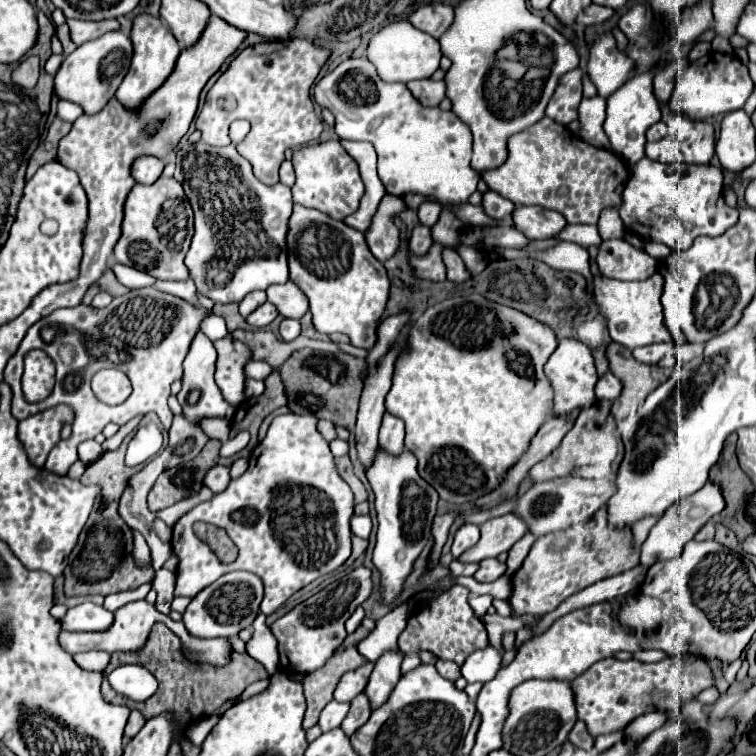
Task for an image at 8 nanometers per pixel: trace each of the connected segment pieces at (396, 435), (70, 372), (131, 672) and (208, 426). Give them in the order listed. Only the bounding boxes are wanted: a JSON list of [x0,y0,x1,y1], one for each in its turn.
[[380,412,404,454],[4,286,214,476],[108,664,158,702],[200,418,230,442]]

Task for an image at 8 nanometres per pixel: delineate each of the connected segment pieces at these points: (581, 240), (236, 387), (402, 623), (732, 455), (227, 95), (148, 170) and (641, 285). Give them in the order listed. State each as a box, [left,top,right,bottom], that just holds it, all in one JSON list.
[[558,226,602,248],[214,336,250,404],[358,604,410,662],[710,436,754,540],[196,38,332,186],[132,156,164,186],[594,272,672,350]]

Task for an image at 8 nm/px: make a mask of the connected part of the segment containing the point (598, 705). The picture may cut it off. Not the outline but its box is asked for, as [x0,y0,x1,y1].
[572,656,712,736]

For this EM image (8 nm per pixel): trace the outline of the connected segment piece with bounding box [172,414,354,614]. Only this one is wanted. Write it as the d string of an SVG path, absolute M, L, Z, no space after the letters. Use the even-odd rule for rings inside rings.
M276 416L266 438L254 448L248 470L232 480L224 494L212 496L212 500L198 504L182 516L172 529L174 554L180 560L176 596L194 598L220 576L234 570L246 570L262 580L264 600L260 610L272 614L298 590L348 560L354 494L338 474L334 456L324 436L316 430L316 422L316 416ZM304 498L312 500L310 520L304 514ZM198 521L216 524L228 532L238 546L236 562L224 566L216 560L212 550L194 536L193 525Z

